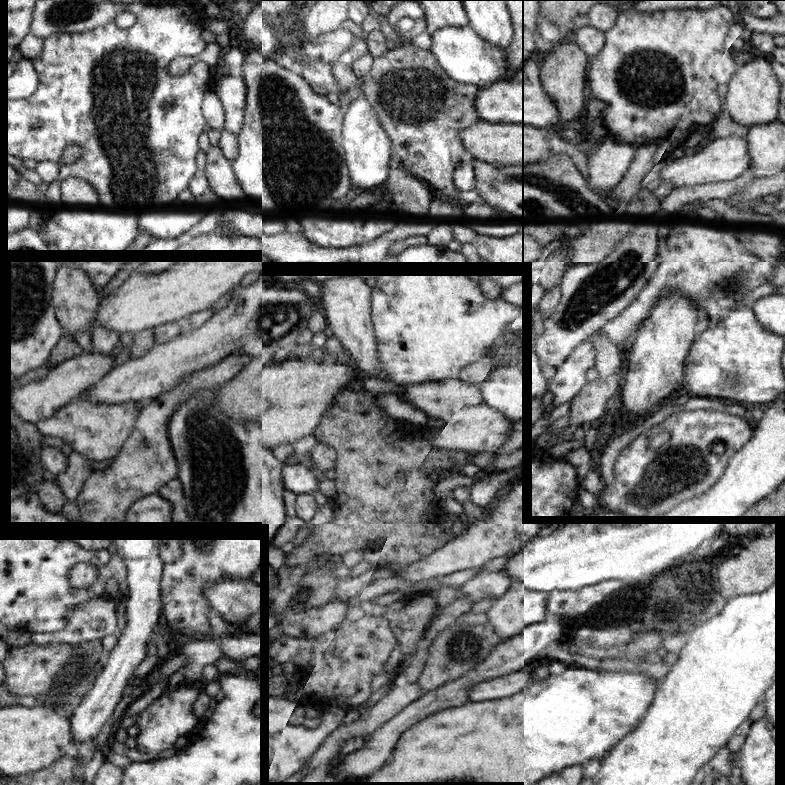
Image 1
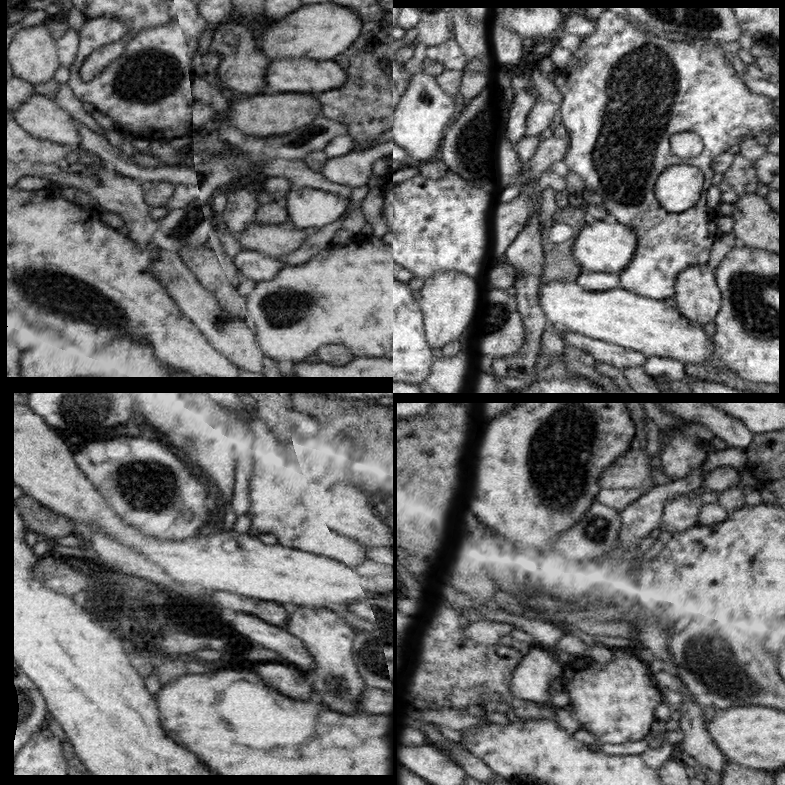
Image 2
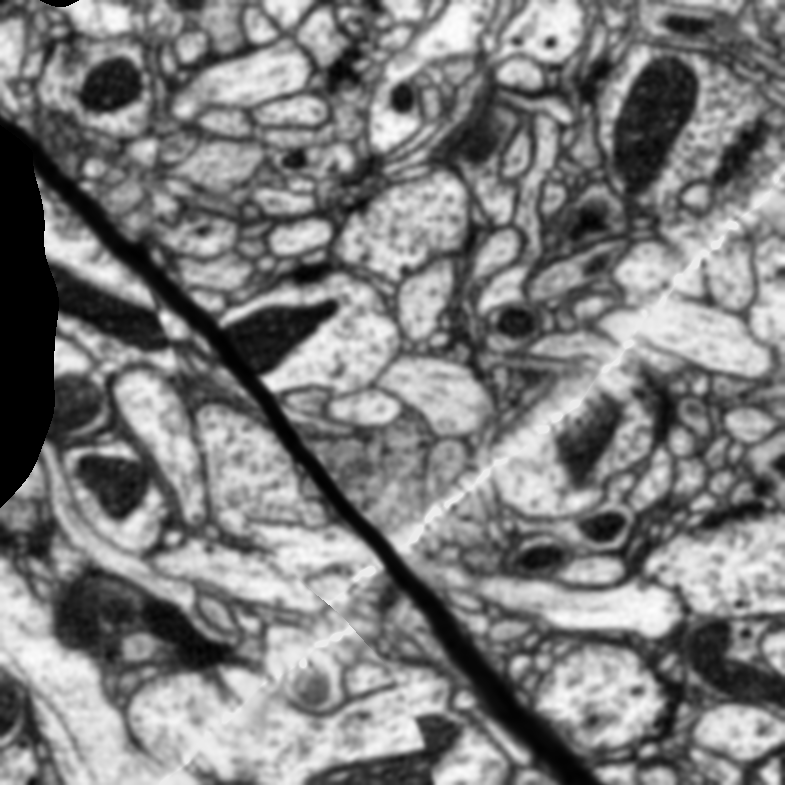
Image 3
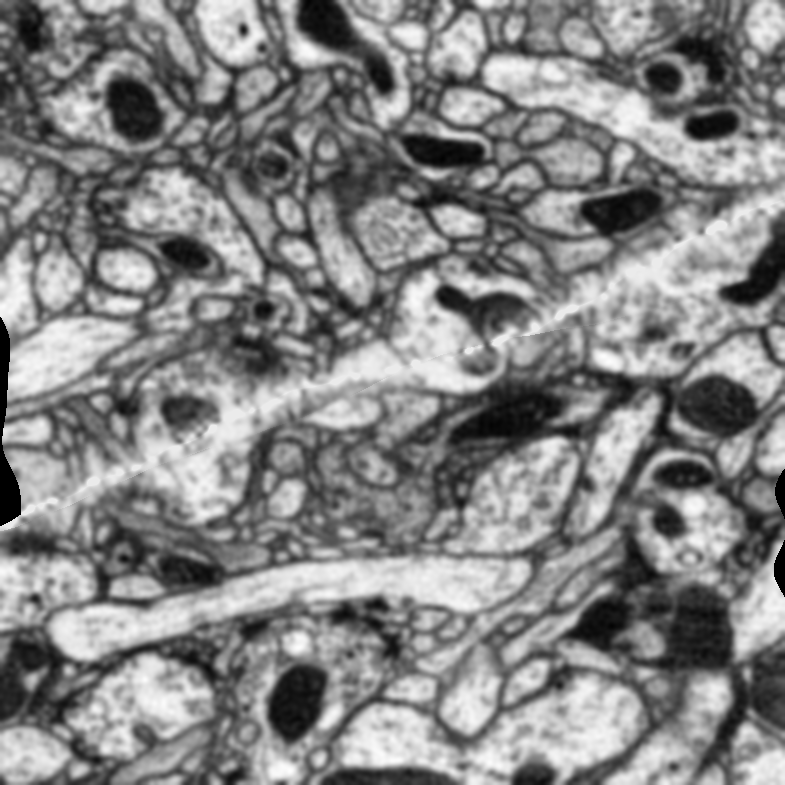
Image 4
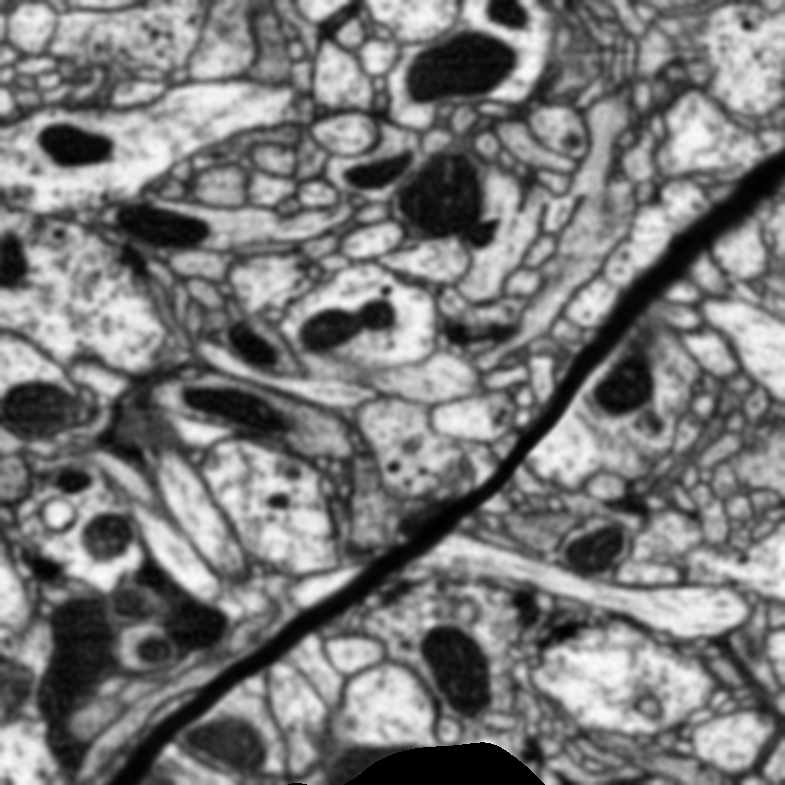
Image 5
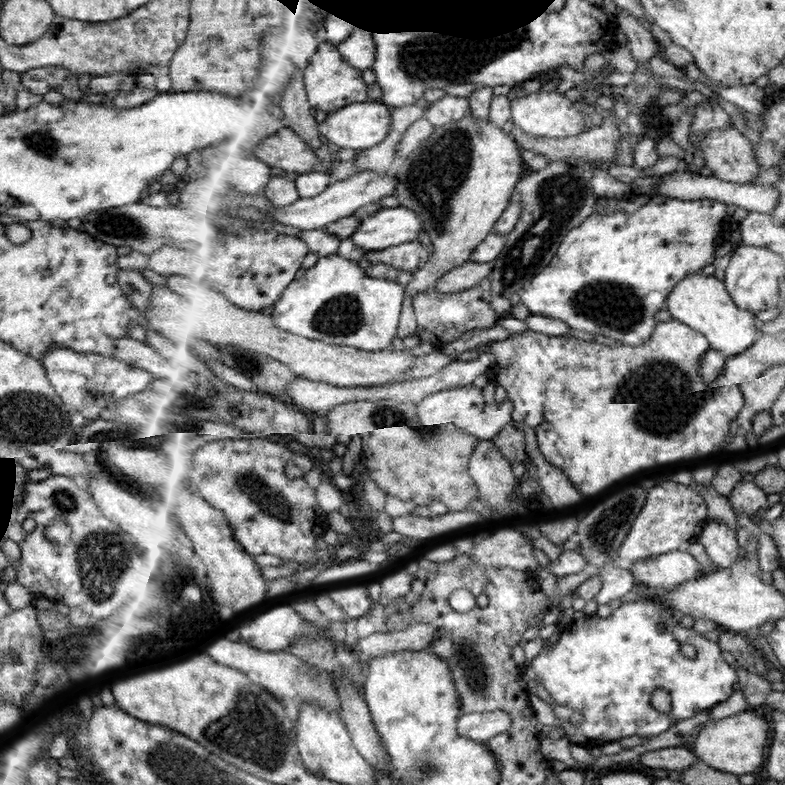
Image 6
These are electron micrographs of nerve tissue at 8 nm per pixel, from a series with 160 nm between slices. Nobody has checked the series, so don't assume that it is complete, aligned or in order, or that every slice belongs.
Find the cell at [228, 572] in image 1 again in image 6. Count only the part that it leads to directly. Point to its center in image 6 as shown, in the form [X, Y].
[616, 414]

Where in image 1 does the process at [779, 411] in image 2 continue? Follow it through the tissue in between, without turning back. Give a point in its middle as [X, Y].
[40, 400]

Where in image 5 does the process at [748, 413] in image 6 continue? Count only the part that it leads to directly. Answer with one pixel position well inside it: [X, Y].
[712, 352]

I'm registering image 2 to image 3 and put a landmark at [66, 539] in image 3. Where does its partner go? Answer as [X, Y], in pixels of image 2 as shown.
[92, 538]

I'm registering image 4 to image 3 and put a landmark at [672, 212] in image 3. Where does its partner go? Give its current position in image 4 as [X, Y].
[115, 209]

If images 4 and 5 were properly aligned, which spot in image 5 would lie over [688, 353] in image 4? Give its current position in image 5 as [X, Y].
[70, 357]

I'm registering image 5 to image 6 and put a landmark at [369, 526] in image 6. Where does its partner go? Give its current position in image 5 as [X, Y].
[376, 534]

